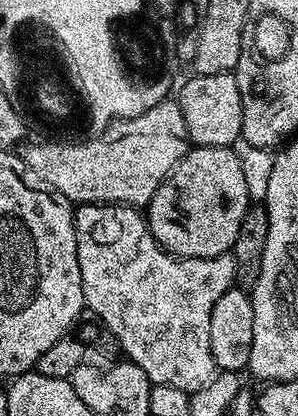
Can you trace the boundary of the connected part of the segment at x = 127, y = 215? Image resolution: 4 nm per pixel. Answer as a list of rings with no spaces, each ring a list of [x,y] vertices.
[[[81,204],[75,209],[76,217],[76,249],[78,250],[78,264],[82,274],[82,286],[84,287],[84,303],[87,311],[95,319],[104,325],[107,331],[124,347],[124,352],[131,363],[137,364],[153,384],[165,384],[166,386],[178,386],[178,390],[186,390],[189,394],[198,391],[210,381],[216,378],[218,369],[214,362],[214,354],[210,354],[210,310],[214,310],[214,302],[226,294],[226,290],[236,284],[236,263],[231,252],[223,252],[221,256],[206,258],[177,258],[171,252],[164,251],[160,243],[152,237],[148,229],[147,219],[140,216],[135,207],[127,204]]]

